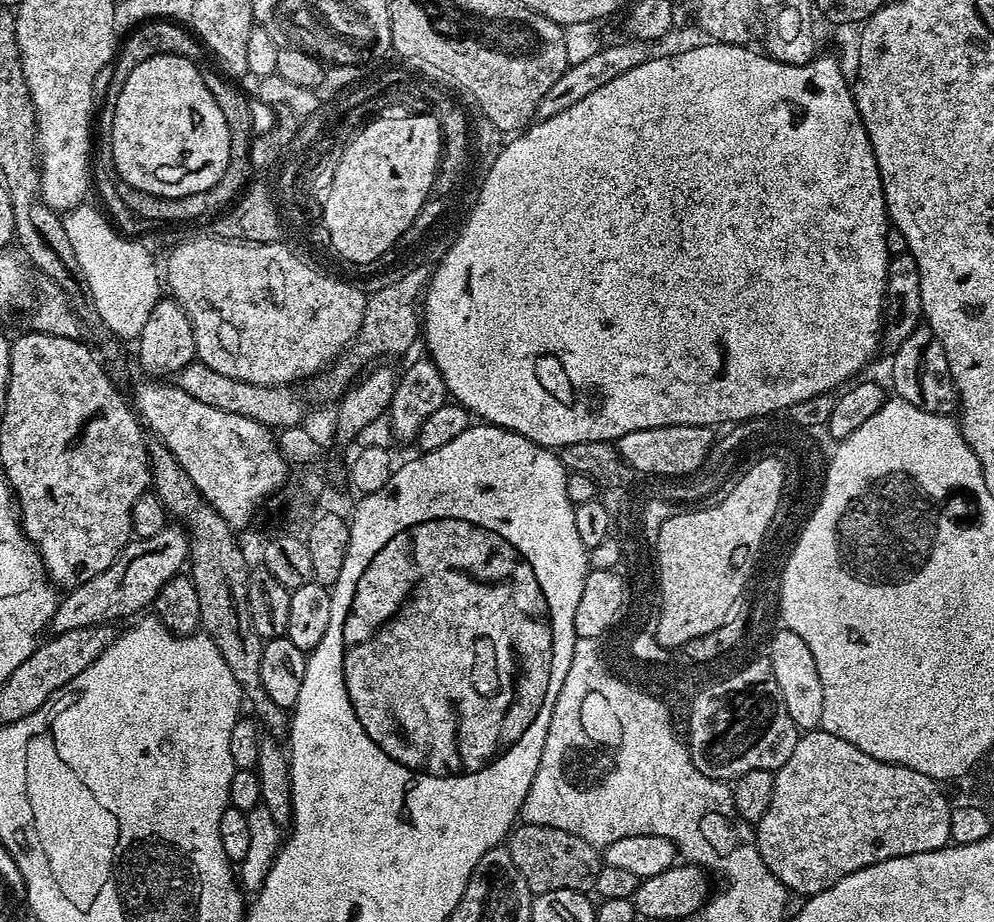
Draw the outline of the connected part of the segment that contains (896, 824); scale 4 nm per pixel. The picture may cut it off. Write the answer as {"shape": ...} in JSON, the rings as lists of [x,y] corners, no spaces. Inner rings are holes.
{"shape":[[[823,730],[805,731],[796,741],[794,754],[790,754],[790,758],[786,758],[786,762],[777,768],[775,773],[774,798],[770,798],[770,810],[766,810],[766,814],[762,814],[760,823],[754,828],[756,848],[762,854],[762,862],[766,862],[766,866],[772,871],[774,878],[783,882],[789,893],[796,895],[797,892],[800,898],[817,896],[822,890],[834,886],[842,878],[846,878],[866,866],[886,862],[890,858],[902,858],[910,854],[922,854],[923,852],[933,852],[939,848],[949,847],[950,814],[953,805],[948,804],[943,790],[940,789],[943,787],[937,781],[931,780],[926,774],[918,774],[914,770],[904,768],[901,764],[887,764],[878,758],[870,758],[870,754],[858,750],[858,746],[850,746],[850,742],[846,742],[834,734]]]}

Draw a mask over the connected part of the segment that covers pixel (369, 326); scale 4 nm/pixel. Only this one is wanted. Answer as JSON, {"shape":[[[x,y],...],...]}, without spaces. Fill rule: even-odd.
{"shape":[[[422,264],[412,267],[407,274],[402,275],[378,290],[367,295],[364,302],[364,314],[359,333],[341,356],[333,361],[315,381],[316,388],[324,400],[339,401],[352,386],[355,378],[374,359],[386,356],[398,356],[404,353],[416,340],[422,330],[420,315],[420,297],[431,276],[431,269]]]}

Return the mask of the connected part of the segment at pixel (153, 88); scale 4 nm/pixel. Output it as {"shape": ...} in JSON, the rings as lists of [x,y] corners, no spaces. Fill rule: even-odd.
{"shape":[[[161,54],[146,58],[146,62],[130,70],[130,78],[126,78],[122,94],[118,94],[118,106],[114,106],[113,134],[113,166],[127,187],[174,199],[206,191],[222,178],[227,168],[230,140],[226,118],[206,86],[204,75],[191,60]]]}

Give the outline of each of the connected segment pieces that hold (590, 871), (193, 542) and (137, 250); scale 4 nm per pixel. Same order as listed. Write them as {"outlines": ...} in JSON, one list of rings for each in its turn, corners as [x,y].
{"outlines":[[[[517,823],[506,837],[506,847],[514,866],[518,866],[526,886],[533,894],[546,894],[554,890],[578,890],[591,893],[602,867],[601,853],[590,842],[558,830],[558,826],[538,826]]],[[[158,438],[149,439],[147,445],[152,490],[169,515],[175,521],[186,524],[189,535],[188,575],[198,593],[200,628],[218,646],[222,658],[226,658],[226,666],[230,666],[230,674],[234,674],[234,682],[238,682],[243,699],[247,703],[249,700],[257,712],[255,715],[261,729],[272,738],[287,737],[290,732],[289,713],[280,708],[278,702],[273,702],[270,694],[266,694],[266,686],[262,686],[264,645],[250,622],[249,602],[246,598],[250,564],[247,564],[246,556],[234,538],[234,530],[205,502],[166,445]]],[[[88,202],[79,204],[63,217],[66,238],[70,238],[70,246],[74,246],[86,281],[86,292],[101,322],[113,337],[121,336],[132,342],[142,334],[151,311],[162,299],[162,276],[156,273],[153,253],[147,247],[144,249],[138,241],[132,240],[136,238],[121,234],[99,207],[91,208],[90,205]]]]}

